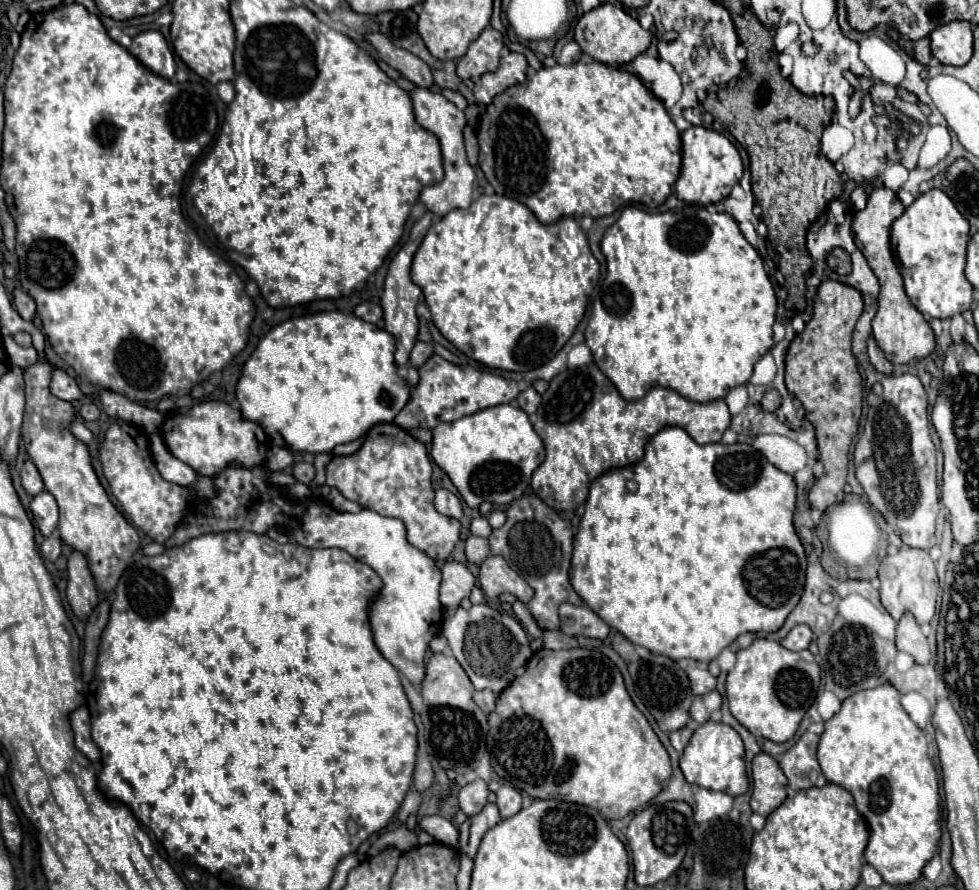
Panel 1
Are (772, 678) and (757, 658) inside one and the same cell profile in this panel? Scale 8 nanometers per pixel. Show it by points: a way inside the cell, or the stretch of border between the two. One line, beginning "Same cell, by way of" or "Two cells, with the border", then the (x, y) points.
Same cell, by way of (764, 669)

